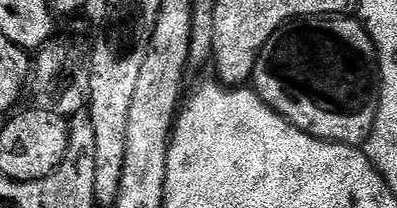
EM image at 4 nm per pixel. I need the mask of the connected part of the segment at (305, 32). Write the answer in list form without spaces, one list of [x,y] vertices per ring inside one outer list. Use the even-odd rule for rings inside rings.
[[[300,17],[295,21],[289,21],[283,27],[279,27],[272,36],[262,45],[260,56],[256,59],[256,68],[252,70],[251,82],[254,90],[260,96],[267,107],[273,107],[279,115],[288,123],[294,124],[299,131],[305,131],[316,139],[325,139],[328,143],[344,143],[348,147],[359,148],[367,144],[372,126],[376,120],[376,106],[380,104],[380,68],[376,45],[368,36],[368,28],[356,17]]]

